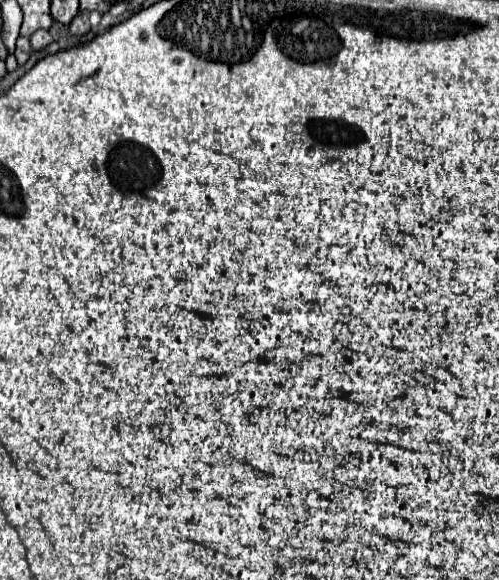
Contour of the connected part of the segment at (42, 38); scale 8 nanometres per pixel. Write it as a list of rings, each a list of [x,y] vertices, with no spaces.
[[[37,31],[37,33],[33,33],[33,37],[31,37],[31,47],[33,47],[33,51],[41,51],[41,49],[45,49],[45,47],[51,45],[51,43],[53,43],[53,39],[51,39],[49,31]]]

